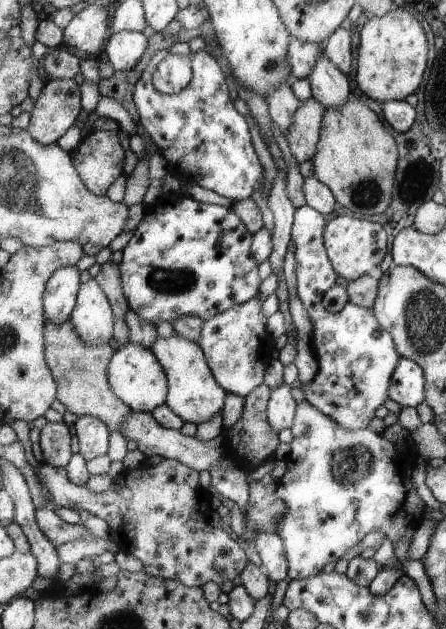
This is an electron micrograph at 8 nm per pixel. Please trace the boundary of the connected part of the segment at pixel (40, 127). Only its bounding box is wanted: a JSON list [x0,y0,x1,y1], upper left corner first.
[26,79,80,144]

